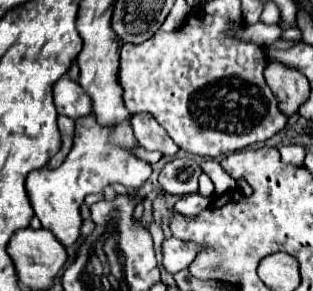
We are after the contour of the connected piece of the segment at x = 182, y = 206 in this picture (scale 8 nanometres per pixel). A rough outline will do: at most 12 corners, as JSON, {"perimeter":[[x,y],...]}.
{"perimeter":[[184,195],[174,213],[198,215],[210,205],[212,197]]}

